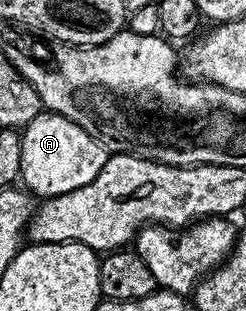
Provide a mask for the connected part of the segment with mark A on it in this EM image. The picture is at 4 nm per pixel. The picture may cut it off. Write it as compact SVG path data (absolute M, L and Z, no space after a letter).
M42 110L23 129L21 145L23 162L19 180L37 198L67 194L71 190L79 190L79 186L87 186L87 182L91 182L95 174L103 170L107 159L105 147L95 138L91 138L87 130L48 110Z

